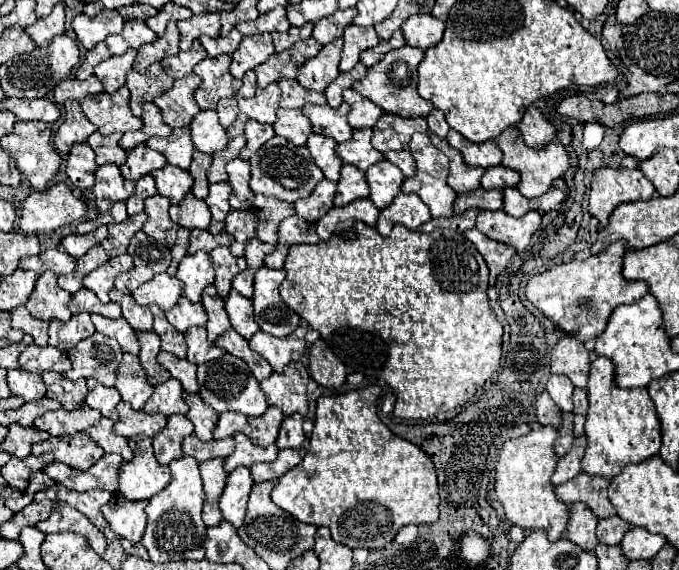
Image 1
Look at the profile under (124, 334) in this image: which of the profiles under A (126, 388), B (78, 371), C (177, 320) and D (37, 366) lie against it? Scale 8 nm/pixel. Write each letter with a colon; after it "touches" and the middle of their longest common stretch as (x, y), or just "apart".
A: touches (130, 353)
B: touches (112, 338)
C: apart
D: apart

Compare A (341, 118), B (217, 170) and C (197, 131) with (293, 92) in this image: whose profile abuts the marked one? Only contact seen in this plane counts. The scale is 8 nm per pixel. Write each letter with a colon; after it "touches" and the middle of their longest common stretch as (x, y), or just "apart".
A: touches (314, 104)
B: apart
C: apart

